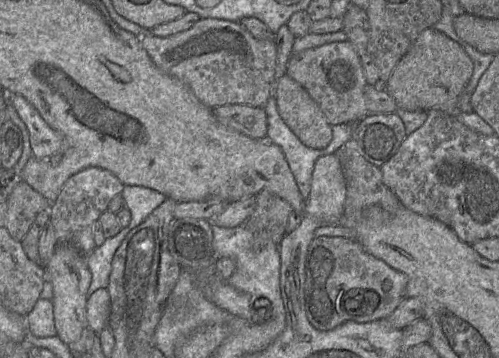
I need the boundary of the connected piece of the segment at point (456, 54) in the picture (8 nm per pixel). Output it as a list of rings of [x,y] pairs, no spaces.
[[[426,29],[401,58],[389,79],[386,91],[398,108],[407,111],[441,109],[457,114],[457,102],[473,74],[473,62],[464,49],[443,33]]]

